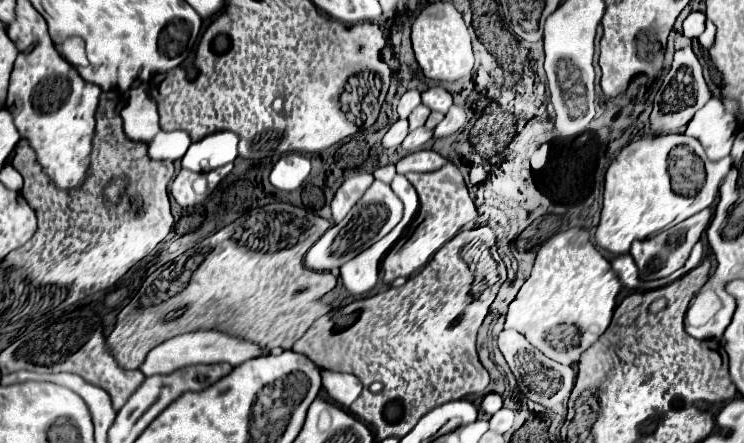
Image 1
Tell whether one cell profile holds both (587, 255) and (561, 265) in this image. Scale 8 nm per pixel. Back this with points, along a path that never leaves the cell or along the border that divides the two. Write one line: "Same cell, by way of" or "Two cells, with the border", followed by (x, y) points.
Same cell, by way of (574, 260)

